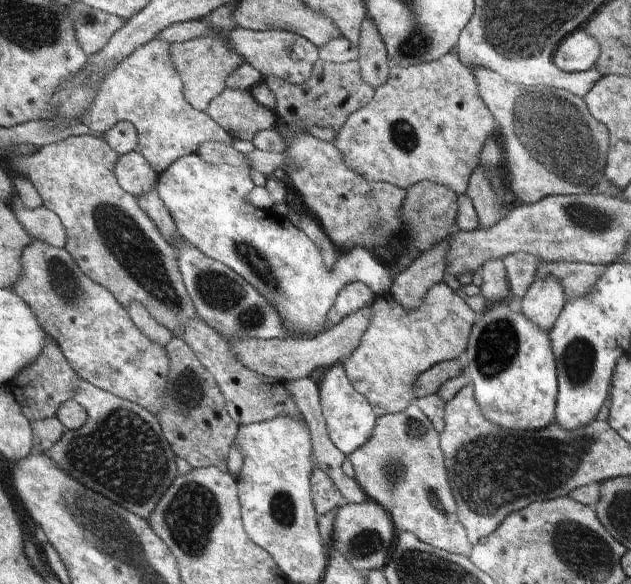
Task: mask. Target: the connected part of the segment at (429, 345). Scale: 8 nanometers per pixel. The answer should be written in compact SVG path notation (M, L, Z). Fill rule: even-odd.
M445 282L433 285L414 311L402 307L390 294L375 296L369 328L362 336L357 350L348 359L343 360L341 366L351 386L369 401L377 417L400 413L415 398L412 386L422 372L437 363L456 360L461 352L465 352L470 332L478 319L479 314L475 313Z

